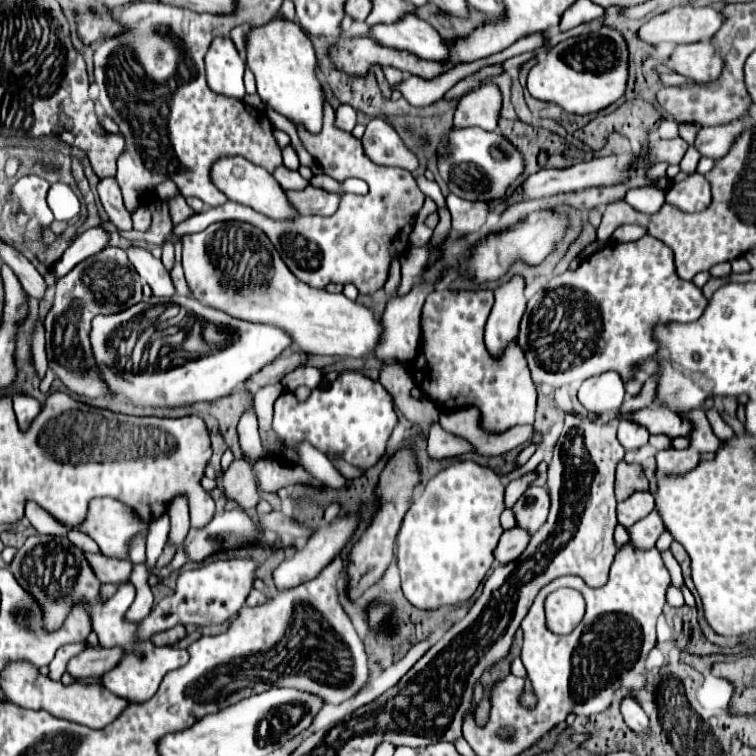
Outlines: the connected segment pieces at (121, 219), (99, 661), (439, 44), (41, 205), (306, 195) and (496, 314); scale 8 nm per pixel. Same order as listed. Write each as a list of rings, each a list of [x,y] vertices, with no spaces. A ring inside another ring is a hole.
[[[114,177],[100,179],[100,183],[98,183],[98,197],[100,197],[102,207],[108,213],[110,221],[116,227],[120,227],[120,229],[130,231],[132,229],[132,219],[130,219],[130,213],[126,211],[124,203],[122,203],[122,193],[120,193],[120,187],[118,187]]]
[[[122,647],[86,649],[70,659],[68,673],[74,675],[76,679],[100,679],[104,673],[114,669],[114,665],[118,665],[122,655],[124,655]]]
[[[404,15],[400,21],[394,23],[378,23],[370,27],[370,35],[394,49],[406,49],[422,59],[436,59],[446,61],[448,49],[438,35],[434,27],[430,27],[426,21],[418,19],[416,15]]]
[[[27,175],[20,178],[20,181],[13,185],[10,190],[10,199],[16,197],[20,203],[20,211],[34,213],[40,223],[46,227],[54,221],[52,211],[46,205],[46,193],[48,193],[48,181],[44,181],[38,175]]]
[[[308,185],[302,191],[284,191],[298,215],[332,215],[338,209],[338,195]]]
[[[514,275],[498,289],[494,289],[494,299],[496,301],[486,323],[484,341],[492,355],[500,355],[500,351],[518,337],[518,325],[526,313],[524,279]]]

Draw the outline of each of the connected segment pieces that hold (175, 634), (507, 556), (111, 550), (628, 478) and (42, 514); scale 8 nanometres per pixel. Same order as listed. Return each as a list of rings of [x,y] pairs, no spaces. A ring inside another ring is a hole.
[[[176,625],[176,627],[168,629],[168,631],[156,633],[150,641],[152,641],[154,645],[174,645],[174,643],[178,643],[182,637],[186,637],[186,629],[184,629],[184,625]]]
[[[512,527],[508,531],[502,533],[500,541],[498,541],[498,547],[494,551],[496,555],[496,563],[506,563],[506,561],[514,561],[514,557],[518,557],[526,545],[530,541],[530,535],[526,533],[526,529],[522,527]]]
[[[100,497],[90,501],[86,519],[74,529],[92,537],[106,557],[126,559],[130,537],[148,529],[148,523],[138,521],[126,505],[120,505],[120,501]]]
[[[620,461],[618,469],[616,469],[616,499],[622,501],[638,489],[648,489],[648,479],[646,479],[640,463]]]
[[[26,503],[26,517],[32,523],[32,527],[40,533],[40,535],[66,535],[70,533],[70,525],[60,523],[58,519],[54,519],[50,513],[46,513],[46,509],[38,507],[36,503]]]

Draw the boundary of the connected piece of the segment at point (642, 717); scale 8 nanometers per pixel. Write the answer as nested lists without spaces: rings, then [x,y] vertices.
[[[622,697],[620,713],[622,713],[622,717],[630,729],[634,729],[638,733],[648,731],[648,715],[642,711],[642,707],[632,697]]]

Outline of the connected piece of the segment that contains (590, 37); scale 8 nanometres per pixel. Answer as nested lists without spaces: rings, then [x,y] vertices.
[[[612,27],[570,37],[552,47],[528,73],[532,97],[560,105],[574,115],[588,115],[606,109],[624,95],[628,79],[628,49],[624,37]]]

